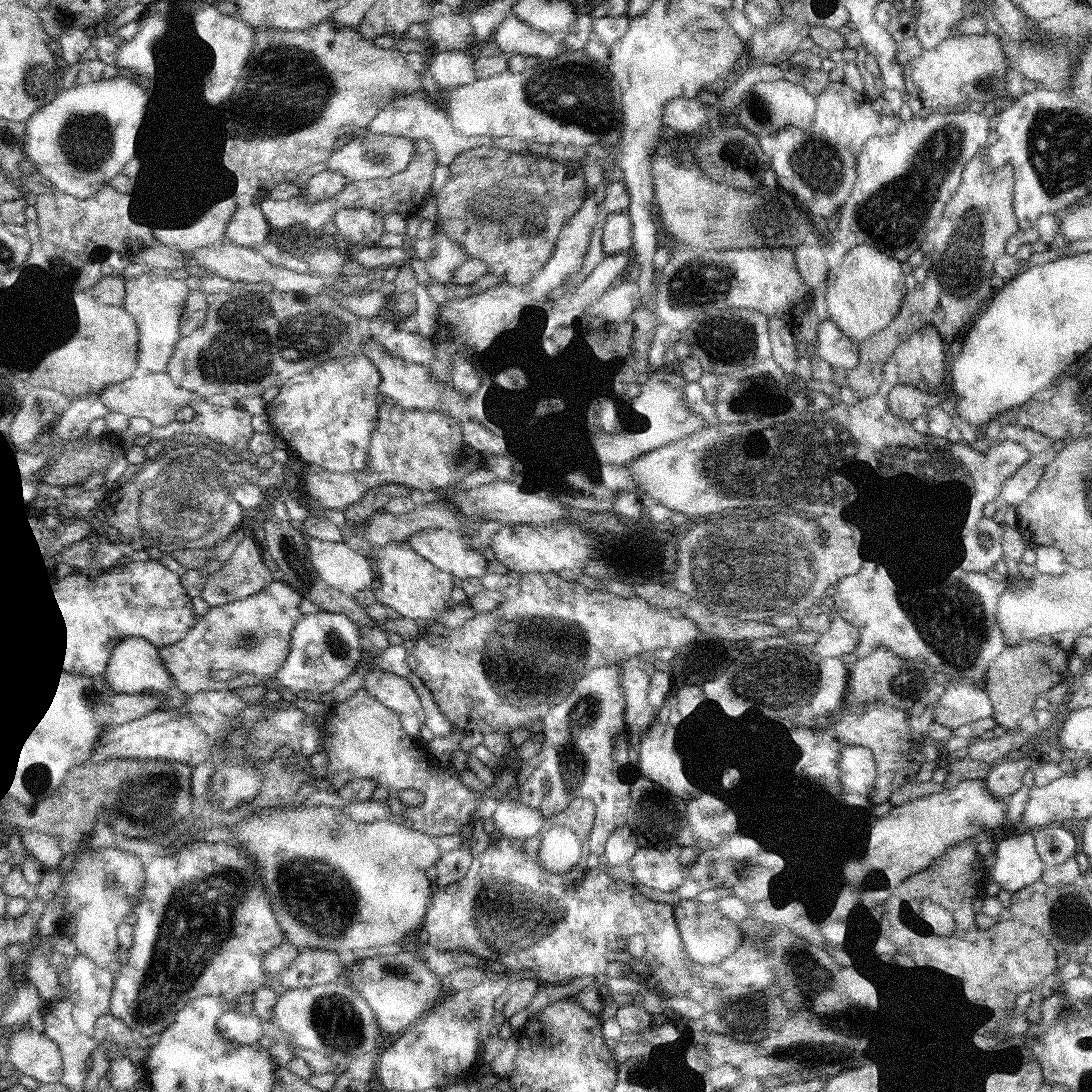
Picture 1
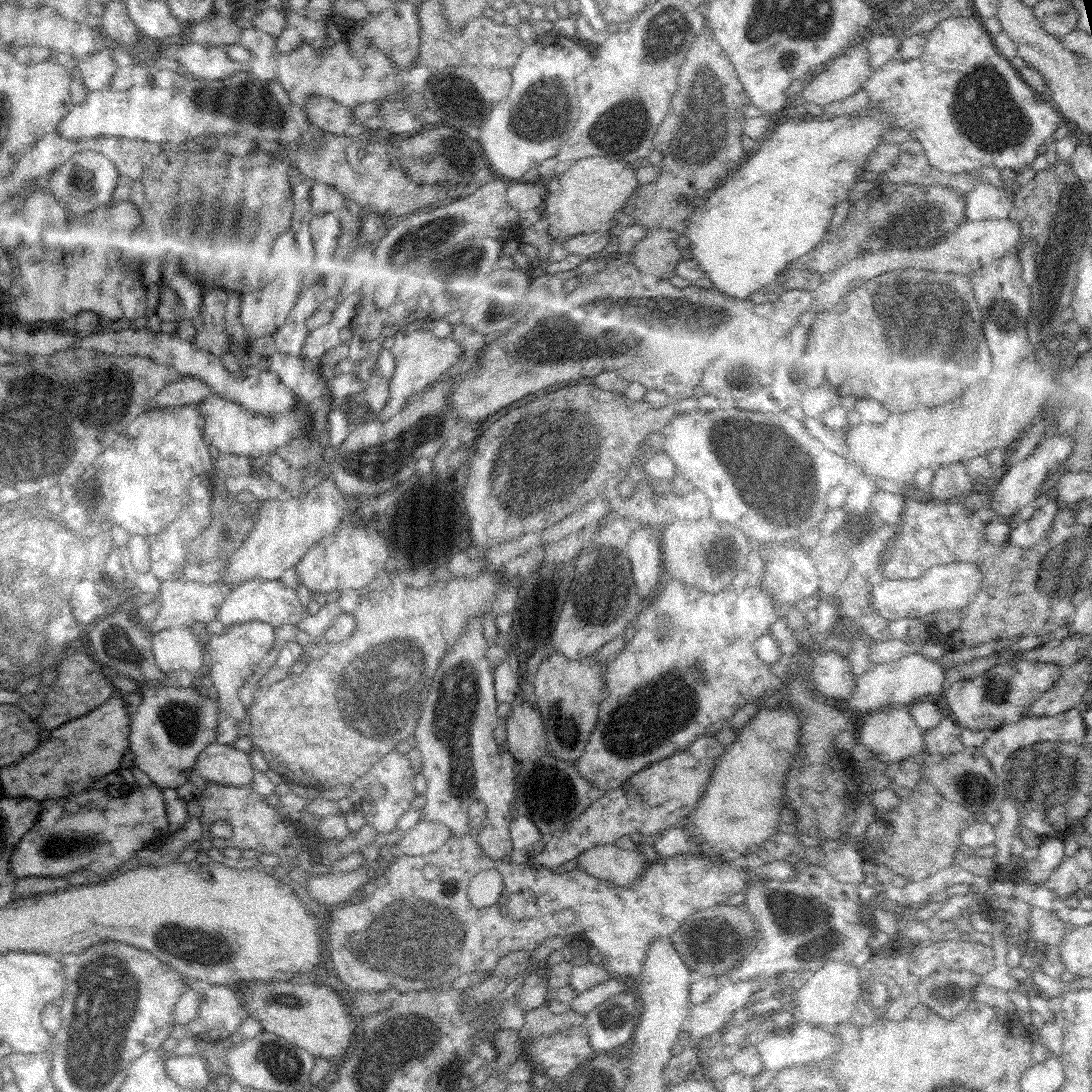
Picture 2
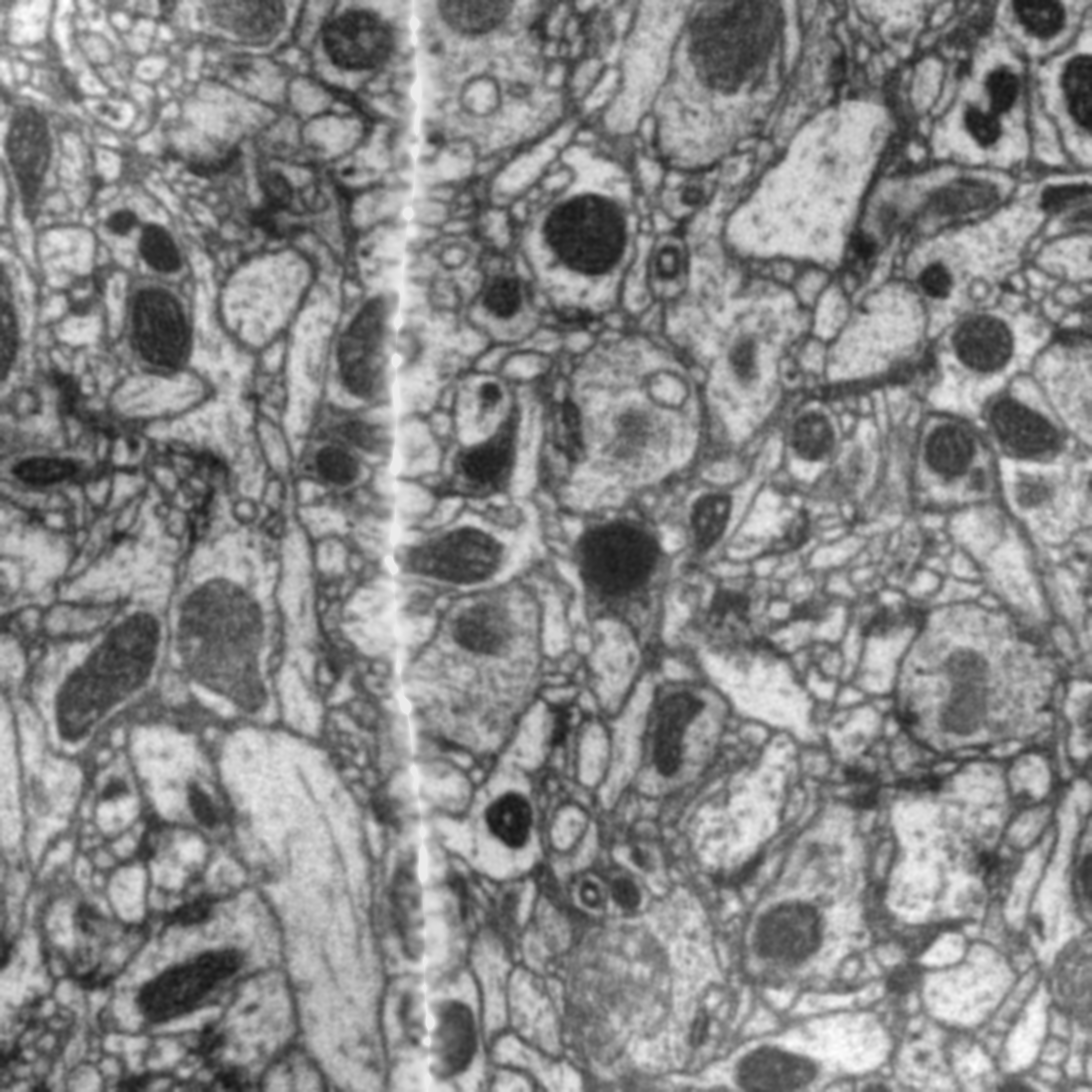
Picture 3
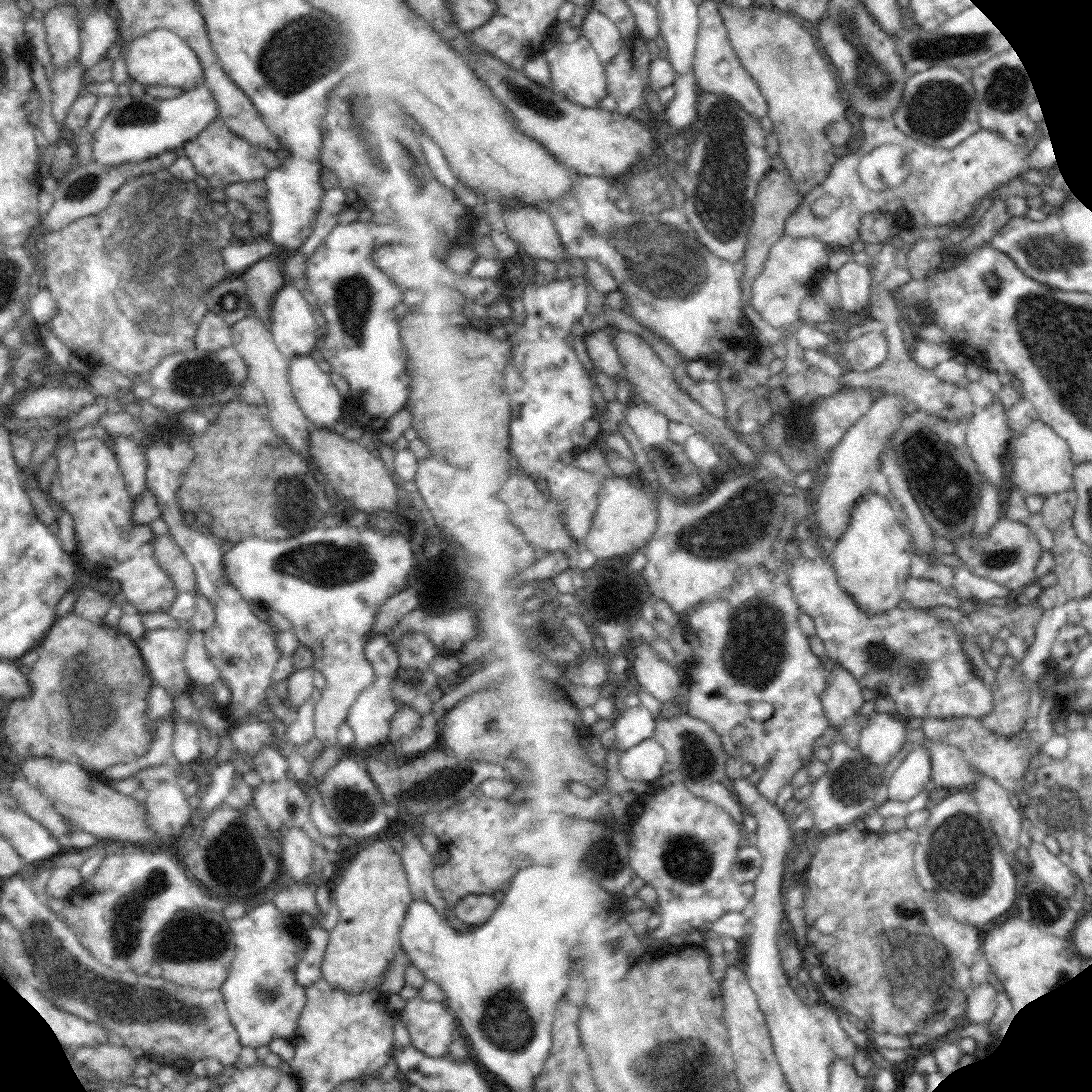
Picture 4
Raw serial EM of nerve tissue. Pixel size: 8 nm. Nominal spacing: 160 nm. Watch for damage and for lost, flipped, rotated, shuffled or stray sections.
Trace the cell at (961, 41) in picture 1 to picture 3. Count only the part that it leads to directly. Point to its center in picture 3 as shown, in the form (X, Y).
(1077, 257)

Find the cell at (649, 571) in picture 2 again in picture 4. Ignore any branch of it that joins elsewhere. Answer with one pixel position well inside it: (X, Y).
(637, 724)

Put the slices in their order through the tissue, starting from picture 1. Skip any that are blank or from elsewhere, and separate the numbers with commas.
1, 2, 3, 4

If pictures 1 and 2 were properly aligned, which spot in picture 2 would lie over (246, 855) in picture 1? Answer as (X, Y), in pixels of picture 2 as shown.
(135, 922)

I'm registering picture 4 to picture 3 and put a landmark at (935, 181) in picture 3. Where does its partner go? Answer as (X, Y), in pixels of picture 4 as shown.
(397, 1086)

